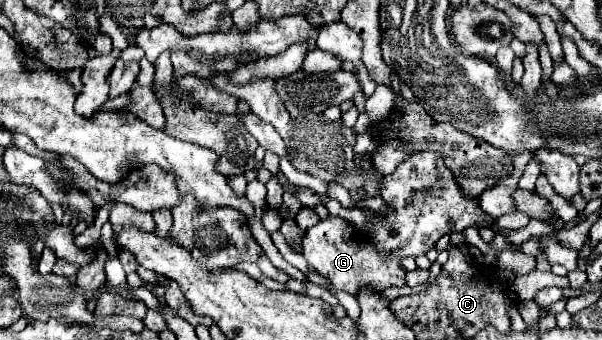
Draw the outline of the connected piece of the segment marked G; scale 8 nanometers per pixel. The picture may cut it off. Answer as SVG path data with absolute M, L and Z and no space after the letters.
M322 203L314 205L312 211L320 217L320 219L326 219L326 221L318 221L314 227L310 227L306 233L304 233L304 251L302 255L310 261L310 265L320 273L324 275L326 279L330 279L330 283L340 289L340 291L346 291L346 293L352 293L356 295L356 289L358 285L372 285L372 289L376 289L378 293L396 285L396 287L404 287L406 281L406 271L400 267L400 261L396 261L396 257L388 259L388 261L380 261L378 253L372 249L372 243L354 243L354 241L346 241L344 237L336 237L336 235L328 235L328 227L348 227L344 225L344 219L336 221L336 225L332 225L332 221L328 221L330 214L328 209Z

